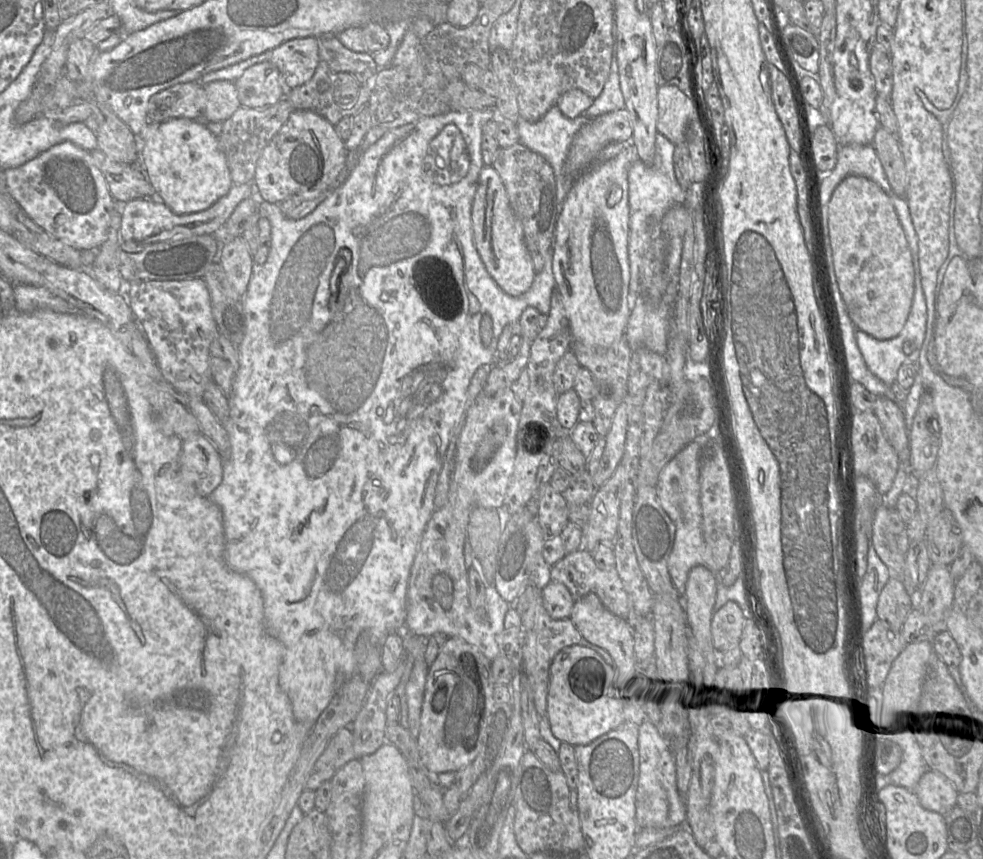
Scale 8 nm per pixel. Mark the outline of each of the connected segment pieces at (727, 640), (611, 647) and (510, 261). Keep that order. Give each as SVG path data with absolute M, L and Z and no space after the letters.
M727 601L711 619L713 646L718 652L725 652L737 646L745 624L745 616L734 601Z
M592 593L574 601L569 619L583 640L605 655L609 661L609 671L613 676L618 698L623 703L629 703L630 683L634 677L634 669L632 637L627 621L610 613Z
M483 166L471 211L476 249L488 273L508 295L517 297L526 292L536 275L531 256L526 248L522 225L509 203L505 186L491 166Z

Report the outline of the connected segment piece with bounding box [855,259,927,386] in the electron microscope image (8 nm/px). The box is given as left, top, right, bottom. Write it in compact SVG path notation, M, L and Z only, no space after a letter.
M914 259L915 291L908 319L898 336L888 340L878 340L867 333L856 330L856 341L863 359L874 376L890 386L897 381L897 373L901 365L906 363L918 364L919 351L924 342L927 325L927 304L921 285L919 263Z

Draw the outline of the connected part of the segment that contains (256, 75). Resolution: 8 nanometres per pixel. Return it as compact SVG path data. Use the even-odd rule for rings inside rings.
M269 61L254 64L234 81L240 106L263 109L286 98L282 73Z

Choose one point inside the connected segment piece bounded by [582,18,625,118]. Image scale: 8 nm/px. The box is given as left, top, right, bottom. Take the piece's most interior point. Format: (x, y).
(611, 99)

